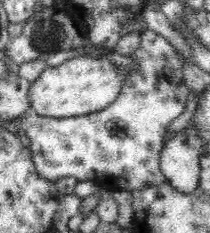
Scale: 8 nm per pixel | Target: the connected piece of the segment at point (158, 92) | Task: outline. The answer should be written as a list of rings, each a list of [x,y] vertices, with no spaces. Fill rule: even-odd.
[[[147,29],[141,35],[141,46],[132,55],[139,65],[139,72],[127,69],[123,90],[116,100],[101,111],[89,112],[81,116],[57,119],[39,116],[35,112],[25,111],[18,122],[21,130],[30,138],[32,158],[39,175],[43,179],[55,182],[63,177],[75,177],[79,181],[92,180],[104,188],[121,190],[139,190],[146,186],[157,186],[166,180],[160,170],[160,154],[163,136],[172,120],[186,109],[189,88],[185,86],[182,62],[171,44],[152,30]]]

